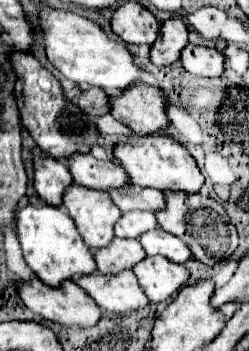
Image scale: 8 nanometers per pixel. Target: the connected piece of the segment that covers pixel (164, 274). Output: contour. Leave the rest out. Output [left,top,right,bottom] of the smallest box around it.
[133,256,189,302]

